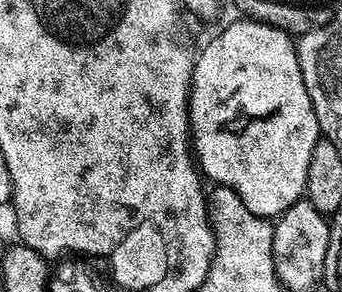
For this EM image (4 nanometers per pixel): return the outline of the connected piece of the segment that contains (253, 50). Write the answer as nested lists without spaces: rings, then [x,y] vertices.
[[[247,19],[228,22],[217,37],[205,43],[200,54],[195,54],[192,63],[192,83],[188,87],[190,145],[207,180],[209,177],[212,183],[234,190],[254,215],[275,219],[305,196],[310,151],[322,137],[318,115],[314,115],[306,83],[302,83],[296,41],[266,23]]]

